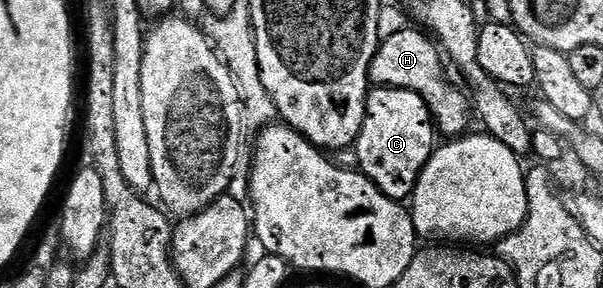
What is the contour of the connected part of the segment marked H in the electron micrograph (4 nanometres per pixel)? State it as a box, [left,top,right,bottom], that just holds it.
[369,27,474,138]

